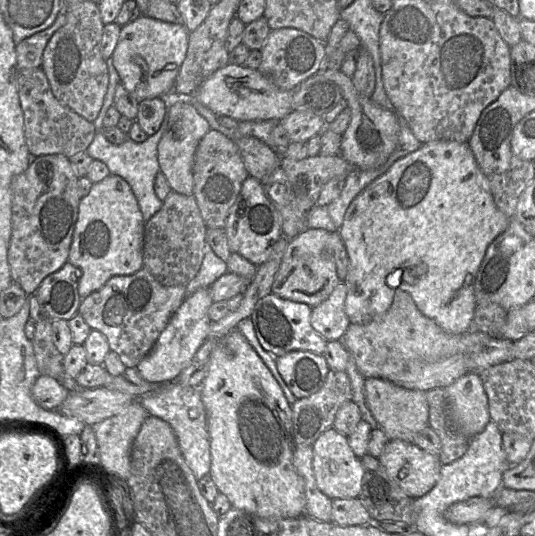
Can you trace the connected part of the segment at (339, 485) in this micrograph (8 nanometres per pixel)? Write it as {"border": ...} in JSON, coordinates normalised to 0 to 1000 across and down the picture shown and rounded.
{"border":[[[624,797],[606,804],[583,830],[583,873],[594,912],[619,933],[667,929],[677,910],[679,869],[650,826],[650,815]]]}

